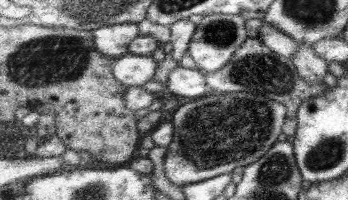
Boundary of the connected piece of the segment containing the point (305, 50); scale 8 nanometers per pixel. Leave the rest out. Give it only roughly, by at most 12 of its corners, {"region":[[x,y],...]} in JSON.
{"region":[[299,43],[293,64],[304,81],[318,85],[329,72],[312,43]]}

